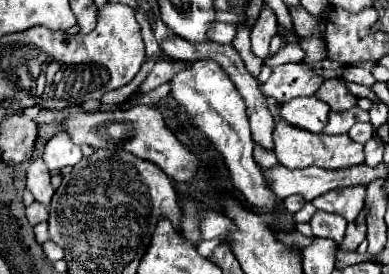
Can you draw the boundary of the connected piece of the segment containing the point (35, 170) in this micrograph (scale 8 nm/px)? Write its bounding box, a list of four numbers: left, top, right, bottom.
[26,157,54,205]

